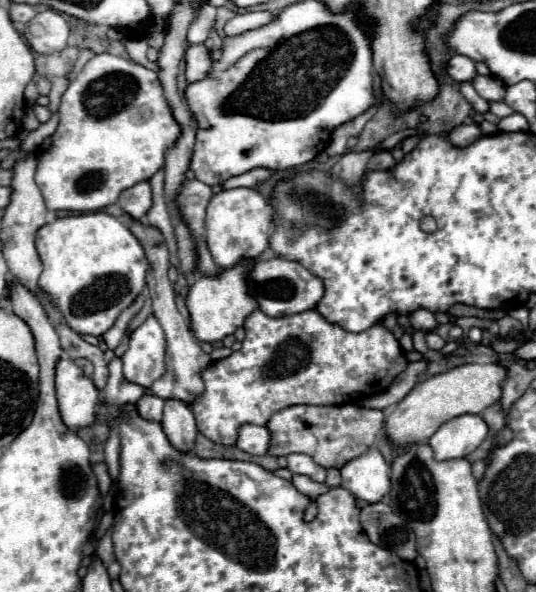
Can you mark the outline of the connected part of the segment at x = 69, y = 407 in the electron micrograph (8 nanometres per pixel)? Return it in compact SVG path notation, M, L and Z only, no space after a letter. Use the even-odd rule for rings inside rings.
M60 357L56 363L56 399L62 421L70 429L94 423L100 391L72 359Z

